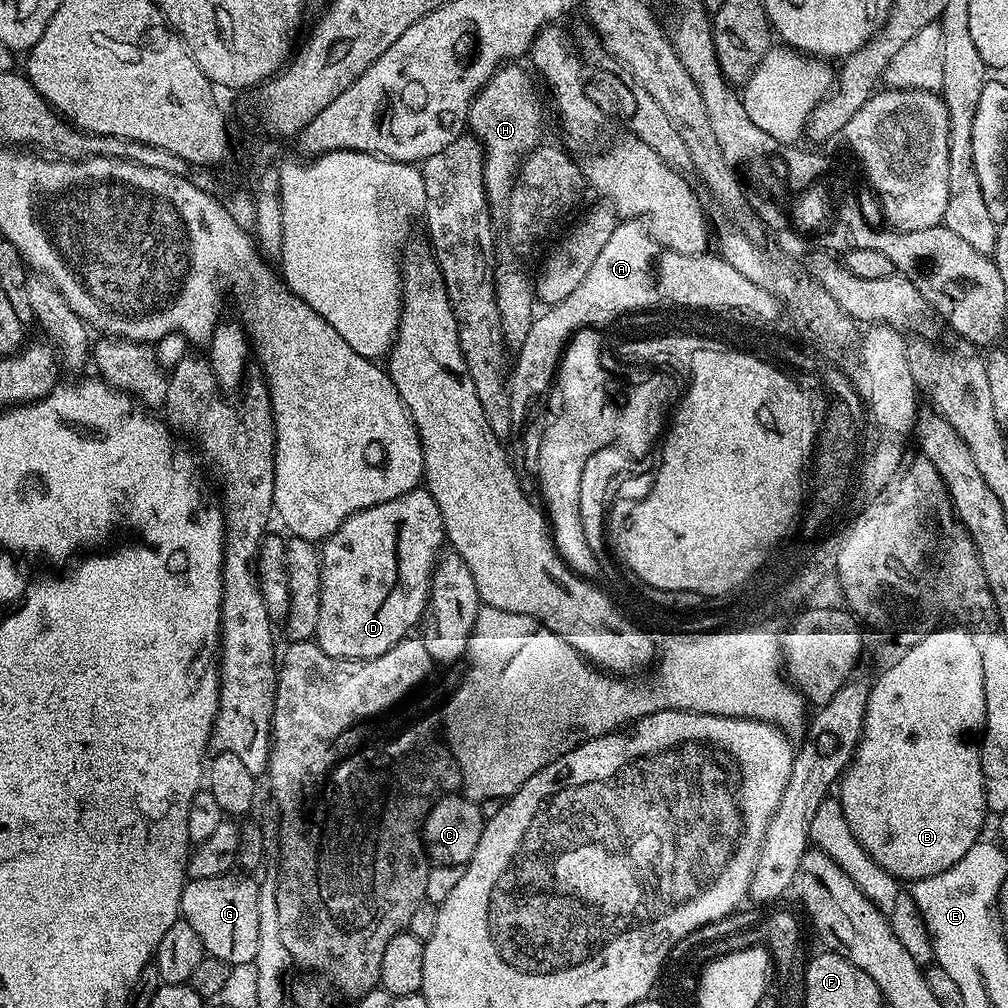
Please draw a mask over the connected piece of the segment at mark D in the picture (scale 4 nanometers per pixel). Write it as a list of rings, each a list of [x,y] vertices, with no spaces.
[[[423,486],[346,517],[320,548],[320,605],[314,643],[326,654],[347,660],[374,658],[390,650],[421,623],[428,607],[432,569],[445,544],[438,502]]]

